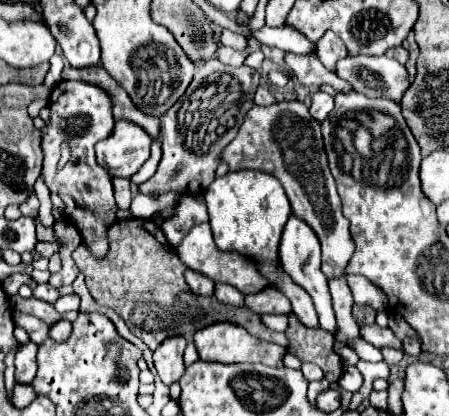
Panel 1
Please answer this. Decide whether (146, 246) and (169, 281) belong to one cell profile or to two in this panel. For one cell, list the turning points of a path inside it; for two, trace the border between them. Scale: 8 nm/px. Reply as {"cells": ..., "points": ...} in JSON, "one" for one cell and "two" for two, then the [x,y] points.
{"cells":"one","points":[[158,262]]}

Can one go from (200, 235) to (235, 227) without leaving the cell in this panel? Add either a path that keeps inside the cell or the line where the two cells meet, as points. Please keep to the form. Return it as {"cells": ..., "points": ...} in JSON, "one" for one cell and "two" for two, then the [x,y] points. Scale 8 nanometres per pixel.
{"cells":"two","points":[[208,223],[219,250],[238,252],[241,256],[246,256],[255,263],[256,269],[263,275]]}

